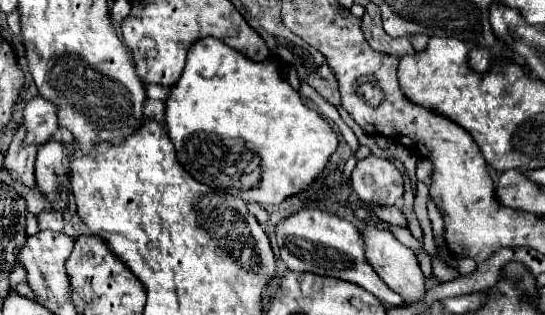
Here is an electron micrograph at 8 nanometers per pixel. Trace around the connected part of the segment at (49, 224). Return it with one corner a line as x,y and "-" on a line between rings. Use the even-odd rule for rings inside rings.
42,211
42,213
38,213
38,227
40,229
62,231
64,219
62,219
62,215
58,211

